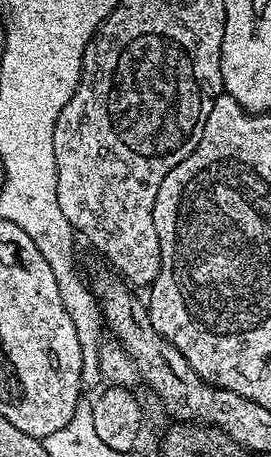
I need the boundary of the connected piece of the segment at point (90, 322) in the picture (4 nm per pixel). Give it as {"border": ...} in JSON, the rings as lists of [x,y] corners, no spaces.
{"border":[[[70,224],[66,227],[66,232],[30,232],[28,238],[32,238],[32,242],[36,242],[36,250],[40,250],[40,254],[44,254],[44,262],[48,262],[48,266],[52,266],[52,274],[56,274],[56,286],[60,286],[60,298],[64,298],[64,310],[68,310],[68,318],[72,318],[72,326],[76,326],[76,334],[80,338],[80,350],[82,351],[83,385],[101,385],[103,378],[98,350],[102,340],[102,337],[100,338],[102,319],[93,295],[87,287],[84,288],[74,270],[76,229],[73,224]]]}

